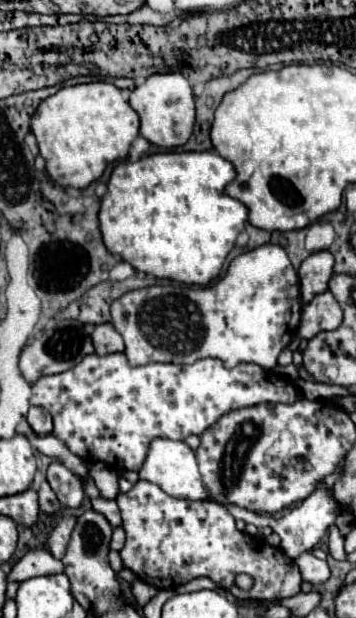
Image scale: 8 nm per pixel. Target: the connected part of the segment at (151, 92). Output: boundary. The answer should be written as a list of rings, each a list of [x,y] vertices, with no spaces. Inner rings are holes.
[[[180,72],[152,74],[144,84],[136,86],[130,94],[130,106],[140,116],[140,134],[160,148],[178,148],[184,146],[194,128],[194,94],[190,82]]]

